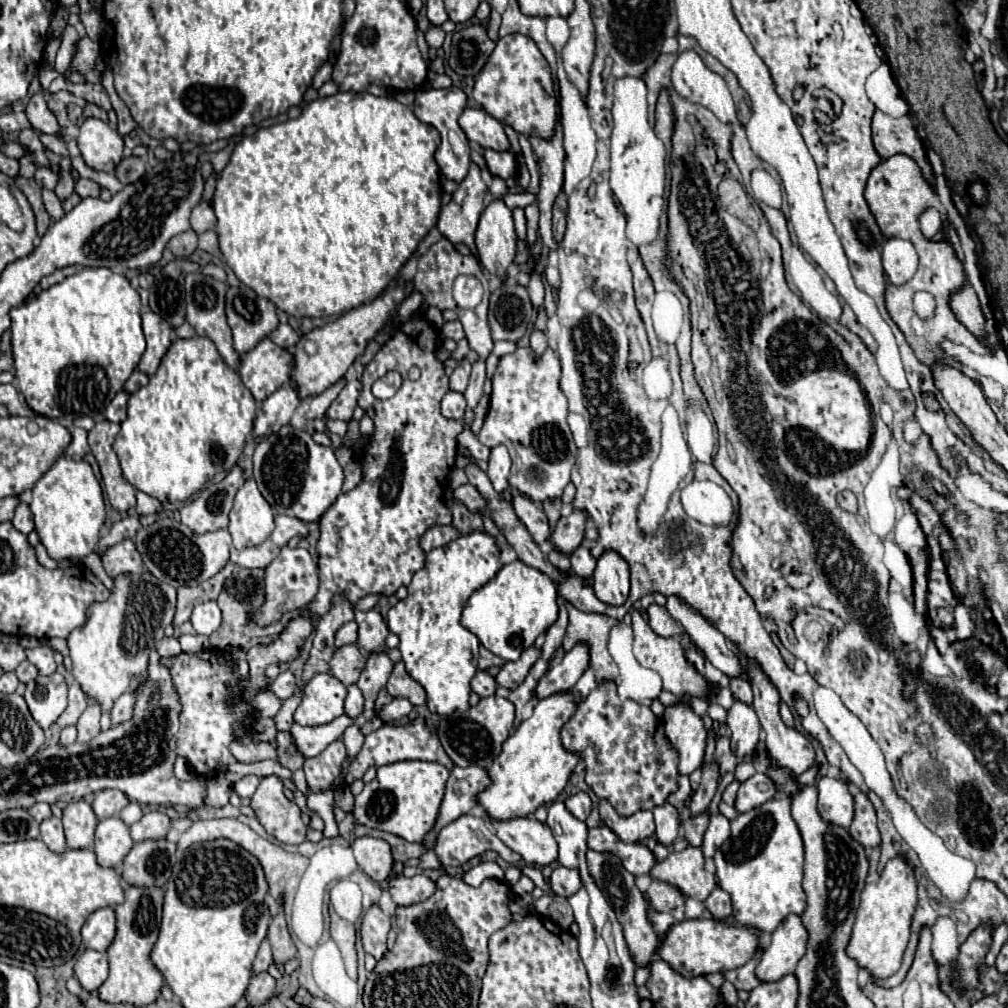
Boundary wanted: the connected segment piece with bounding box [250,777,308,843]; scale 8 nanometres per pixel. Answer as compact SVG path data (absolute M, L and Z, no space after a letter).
M266 777L260 781L260 787L256 789L256 793L252 795L252 807L256 809L256 815L258 815L258 821L262 823L262 827L272 835L276 837L278 841L282 843L302 843L306 841L306 825L304 821L300 819L300 807L292 801L286 799L286 795L282 793L284 785L278 777Z

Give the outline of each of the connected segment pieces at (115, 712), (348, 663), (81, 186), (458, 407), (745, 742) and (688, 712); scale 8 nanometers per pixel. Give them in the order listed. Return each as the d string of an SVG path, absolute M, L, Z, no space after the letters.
M124 693L112 709L112 725L118 725L126 719L130 719L132 715L132 707L134 707L134 693Z
M344 645L336 649L336 653L332 655L330 673L348 687L358 681L364 663L366 663L366 657L358 651L356 645Z
M76 179L74 193L78 193L80 197L98 197L100 195L100 185L96 185L90 179Z
M448 391L442 399L442 415L446 419L456 419L462 421L464 419L464 411L466 411L466 399L464 395L458 395L456 391Z
M736 701L728 711L728 729L734 755L740 759L744 759L746 755L752 757L760 741L760 727L754 709Z
M676 701L674 705L666 707L662 719L664 719L666 737L680 753L678 771L690 775L694 769L702 765L706 739L708 739L704 721L690 705L682 701Z

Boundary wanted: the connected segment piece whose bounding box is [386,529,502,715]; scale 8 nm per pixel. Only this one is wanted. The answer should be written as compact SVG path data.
M470 531L466 535L460 535L458 539L446 543L446 547L438 547L426 555L426 565L420 569L412 583L408 585L408 597L398 601L388 611L388 629L400 637L400 653L402 661L406 663L408 673L426 689L428 695L428 709L438 715L450 715L452 711L460 709L466 711L468 695L470 695L470 679L478 671L478 647L480 641L474 633L470 633L462 623L462 611L470 599L470 595L480 589L484 583L488 583L498 571L502 569L500 561L500 549L496 545L496 539L488 535L486 531Z

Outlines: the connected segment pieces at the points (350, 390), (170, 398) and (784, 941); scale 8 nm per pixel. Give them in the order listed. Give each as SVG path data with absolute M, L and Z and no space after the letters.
M352 379L344 385L344 389L340 391L340 395L336 397L336 401L330 405L330 409L326 411L330 419L342 419L342 421L350 421L354 409L358 407L358 397L362 391L362 383L358 379Z
M198 335L192 339L174 339L148 385L140 387L128 399L128 417L114 441L122 475L134 489L144 491L158 501L188 501L208 479L220 471L230 471L236 465L244 439L252 431L254 417L254 397L242 387L238 373L224 363L210 339Z
M788 915L772 933L772 943L764 949L764 955L756 967L756 977L762 983L780 981L784 975L790 975L794 971L804 953L806 953L806 929L802 927L802 919L798 915Z

